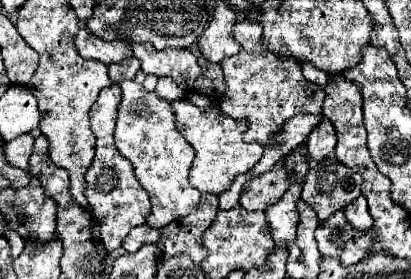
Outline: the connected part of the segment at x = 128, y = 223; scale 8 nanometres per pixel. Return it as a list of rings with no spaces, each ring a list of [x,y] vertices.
[[[112,84],[104,90],[100,90],[96,102],[90,108],[90,124],[92,132],[96,136],[96,156],[86,172],[86,200],[88,208],[92,210],[92,216],[100,224],[100,240],[108,252],[114,252],[122,246],[122,240],[128,236],[128,232],[134,226],[140,226],[146,222],[146,216],[150,212],[150,200],[144,188],[138,184],[132,164],[116,150],[114,144],[114,124],[118,118],[118,104],[122,90],[118,84]]]

